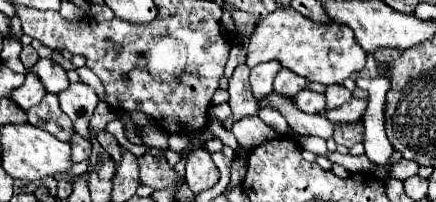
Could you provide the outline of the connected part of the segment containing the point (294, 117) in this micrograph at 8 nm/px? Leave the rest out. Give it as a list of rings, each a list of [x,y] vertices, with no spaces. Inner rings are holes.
[[[271,93],[269,97],[261,99],[259,103],[261,103],[261,107],[273,105],[285,117],[285,121],[289,123],[289,127],[295,129],[303,137],[315,135],[315,137],[321,137],[325,141],[333,137],[333,125],[327,121],[325,115],[307,115],[301,109],[297,109],[289,97]]]

